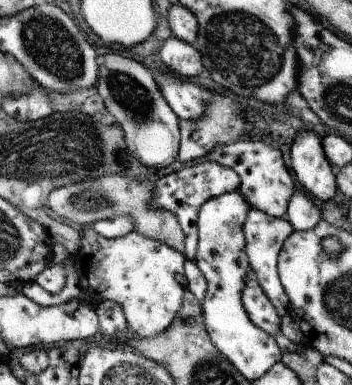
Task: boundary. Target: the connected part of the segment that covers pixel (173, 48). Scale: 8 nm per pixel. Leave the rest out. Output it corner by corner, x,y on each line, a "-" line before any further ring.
171,36
160,49
159,60
175,74
183,78
197,78
204,72
201,54
189,45

